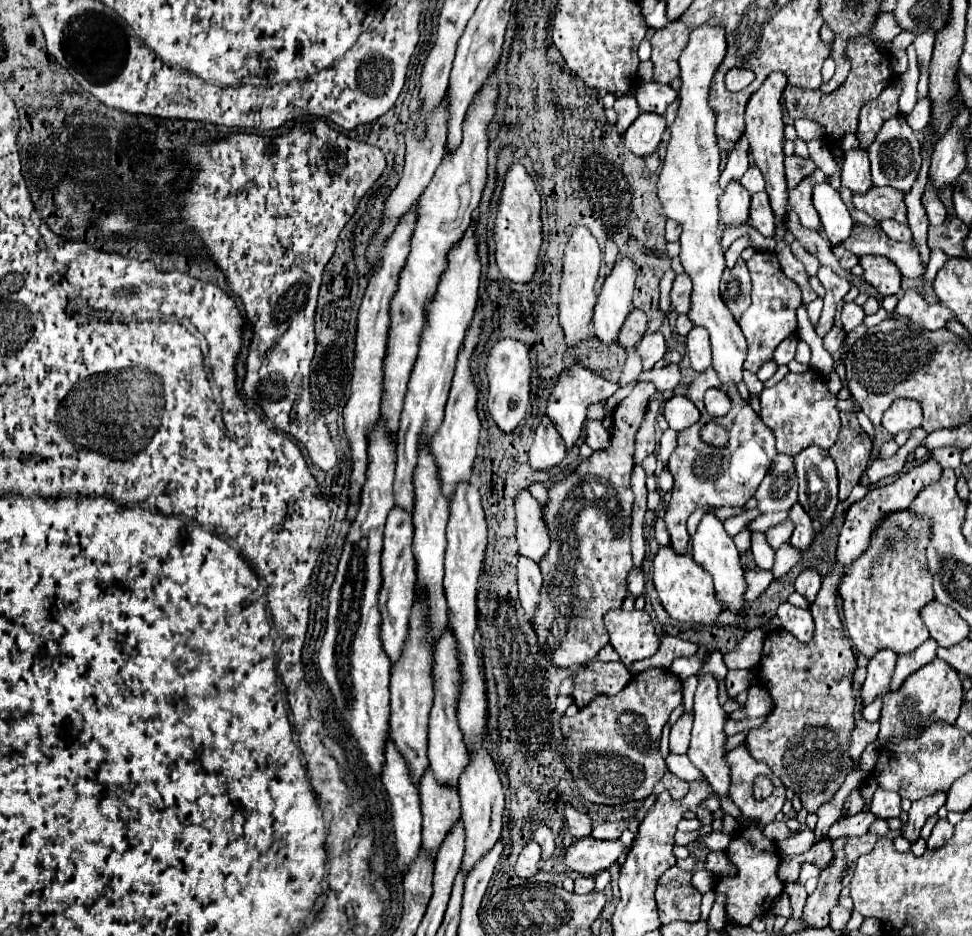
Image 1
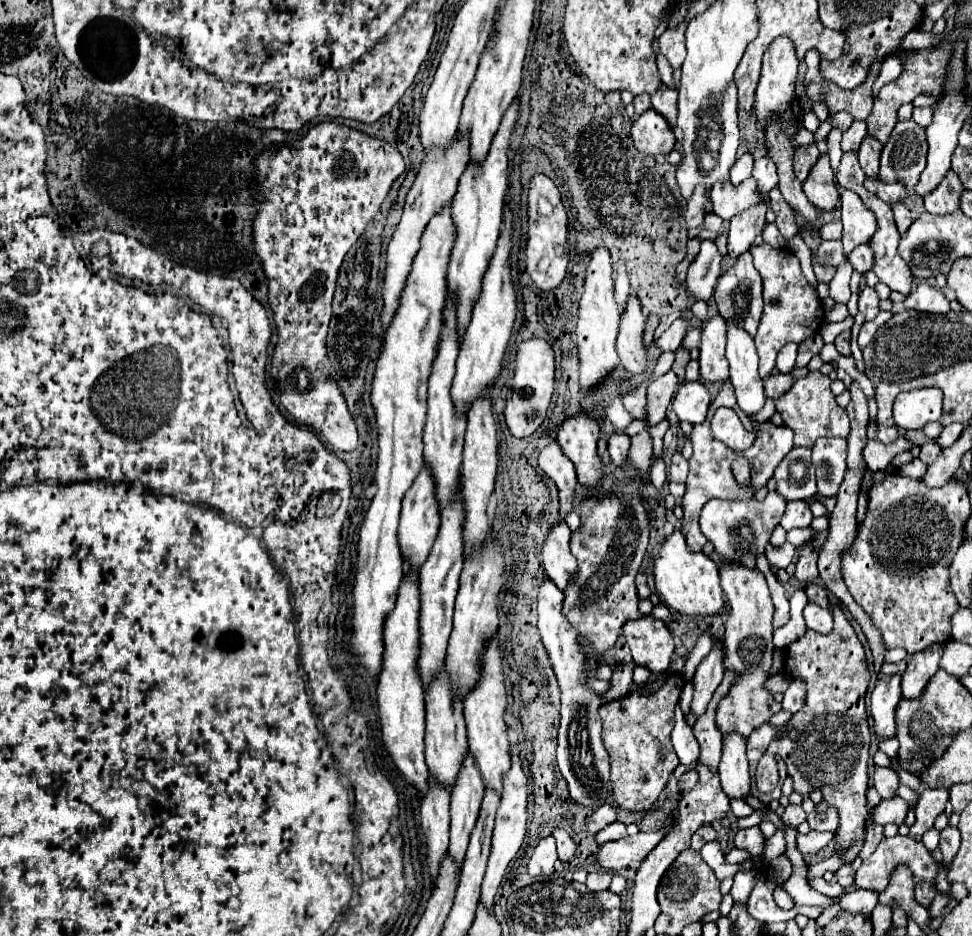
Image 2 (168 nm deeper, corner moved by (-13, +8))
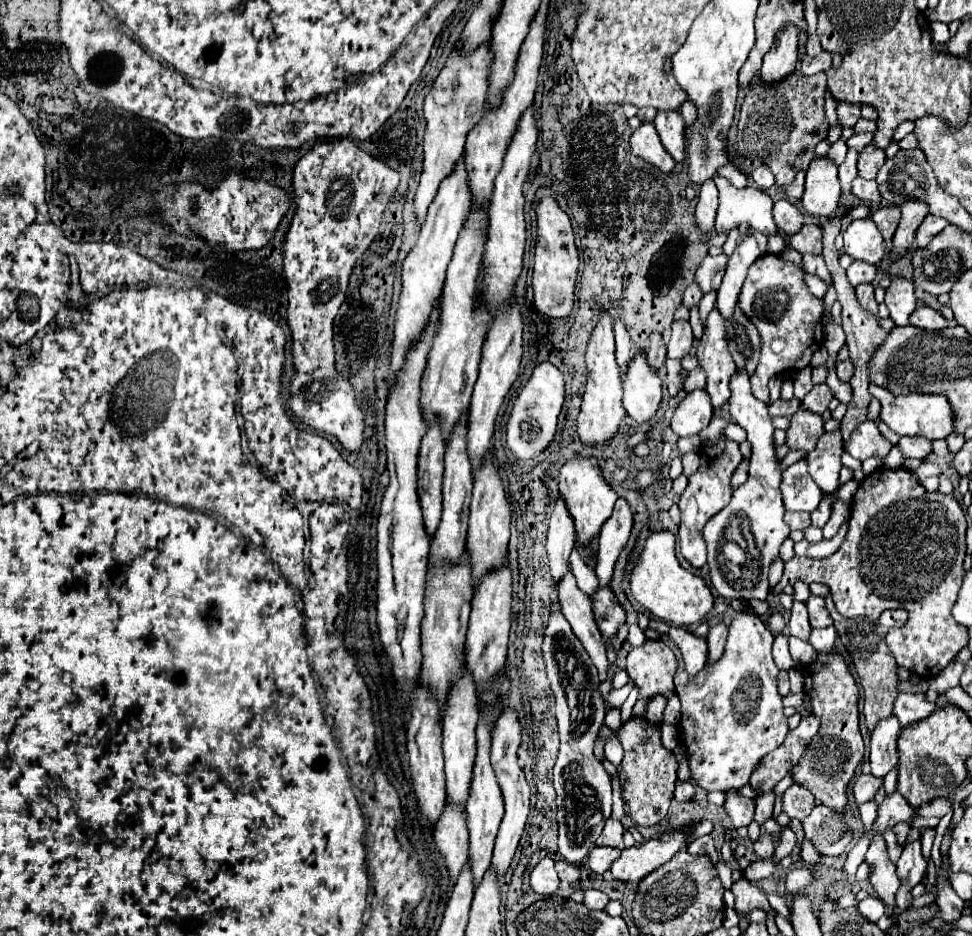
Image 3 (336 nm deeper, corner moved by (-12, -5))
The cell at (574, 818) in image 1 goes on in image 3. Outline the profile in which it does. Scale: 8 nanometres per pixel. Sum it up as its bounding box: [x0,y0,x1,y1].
[596,819,624,849]

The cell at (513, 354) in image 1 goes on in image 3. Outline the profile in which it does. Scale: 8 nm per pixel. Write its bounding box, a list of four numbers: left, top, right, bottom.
[506,363,564,461]

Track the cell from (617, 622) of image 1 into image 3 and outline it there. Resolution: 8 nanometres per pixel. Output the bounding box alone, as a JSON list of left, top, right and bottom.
[626,641,676,717]

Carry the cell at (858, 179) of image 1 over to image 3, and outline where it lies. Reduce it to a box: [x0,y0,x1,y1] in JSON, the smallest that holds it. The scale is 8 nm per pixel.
[858,143,886,179]

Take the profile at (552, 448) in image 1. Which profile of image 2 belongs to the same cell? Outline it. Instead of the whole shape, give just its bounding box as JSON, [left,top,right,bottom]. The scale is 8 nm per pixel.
[537,438,577,520]

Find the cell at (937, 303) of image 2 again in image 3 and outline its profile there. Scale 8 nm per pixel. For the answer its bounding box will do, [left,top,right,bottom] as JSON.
[910,305,948,331]

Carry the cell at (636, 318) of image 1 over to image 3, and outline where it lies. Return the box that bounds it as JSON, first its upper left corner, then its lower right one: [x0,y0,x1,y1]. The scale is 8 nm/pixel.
[646,333,666,369]

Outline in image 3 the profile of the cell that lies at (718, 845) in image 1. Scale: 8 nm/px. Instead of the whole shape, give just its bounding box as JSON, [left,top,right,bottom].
[754,833,780,859]

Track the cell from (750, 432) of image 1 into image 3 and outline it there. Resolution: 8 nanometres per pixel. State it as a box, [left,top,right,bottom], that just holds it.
[678,439,742,569]

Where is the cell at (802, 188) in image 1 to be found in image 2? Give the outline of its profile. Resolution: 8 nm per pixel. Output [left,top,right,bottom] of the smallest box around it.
[803,154,839,212]

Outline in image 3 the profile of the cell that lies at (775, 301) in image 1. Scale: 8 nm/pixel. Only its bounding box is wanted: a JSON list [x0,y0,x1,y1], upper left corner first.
[738,253,822,403]

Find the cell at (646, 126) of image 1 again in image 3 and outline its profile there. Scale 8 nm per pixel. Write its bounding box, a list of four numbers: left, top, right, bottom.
[630,123,676,173]

